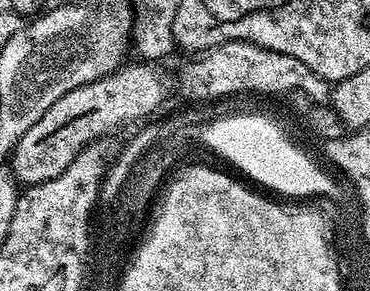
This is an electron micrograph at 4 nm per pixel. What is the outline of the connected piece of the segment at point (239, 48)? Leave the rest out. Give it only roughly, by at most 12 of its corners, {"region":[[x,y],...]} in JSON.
{"region":[[248,41],[217,45],[180,73],[192,101],[288,93],[327,102],[329,82]]}

